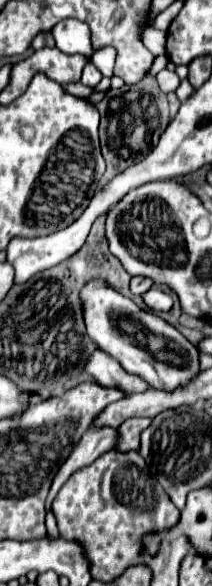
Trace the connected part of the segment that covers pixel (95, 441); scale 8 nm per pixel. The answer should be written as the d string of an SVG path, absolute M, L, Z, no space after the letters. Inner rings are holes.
M90 427L84 437L80 439L80 443L76 445L76 449L70 453L68 461L64 461L64 465L60 467L60 471L56 473L54 477L54 483L50 487L50 495L48 495L48 501L46 501L46 507L52 505L58 489L68 481L68 477L84 467L84 465L90 465L96 457L100 457L104 451L110 451L114 449L114 445L118 443L118 429L114 427Z

